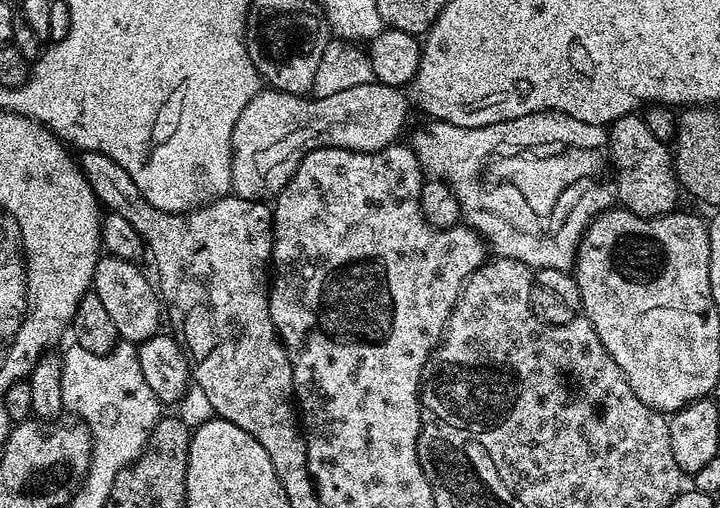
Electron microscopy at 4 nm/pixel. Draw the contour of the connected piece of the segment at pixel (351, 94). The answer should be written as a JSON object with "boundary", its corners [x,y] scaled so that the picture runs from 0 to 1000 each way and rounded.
{"boundary":[[[493,161],[486,177],[469,177],[469,185],[458,185],[457,189],[442,189],[429,193],[422,185],[408,181],[392,181],[388,177],[361,177],[357,179],[353,193],[347,193],[347,201],[342,201],[342,209],[336,217],[336,224],[331,224],[331,236],[325,240],[325,264],[322,266],[322,368],[321,376],[326,384],[333,386],[339,394],[371,396],[374,390],[382,388],[403,358],[403,350],[411,339],[413,327],[419,319],[419,311],[425,303],[431,303],[443,291],[479,291],[481,295],[492,295],[493,299],[524,299],[539,289],[540,283],[551,281],[557,274],[556,258],[561,252],[561,232],[567,224],[567,197],[563,185],[554,173],[544,173],[540,165],[526,161],[515,161],[517,165],[503,165],[504,161]]]}

